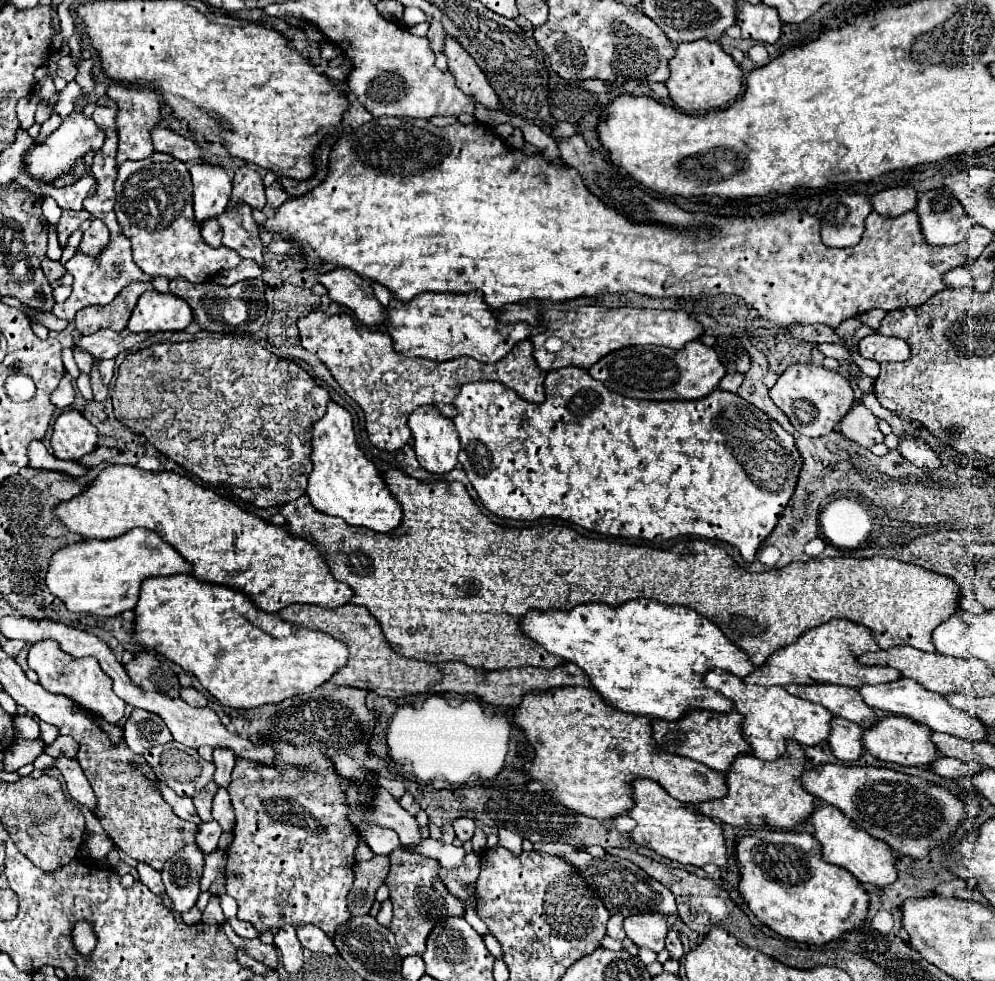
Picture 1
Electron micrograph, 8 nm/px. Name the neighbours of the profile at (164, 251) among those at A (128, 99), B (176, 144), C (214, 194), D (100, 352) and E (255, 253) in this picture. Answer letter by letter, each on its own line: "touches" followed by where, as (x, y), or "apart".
A: touches (137, 160)
B: touches (173, 156)
C: touches (191, 197)
D: apart
E: touches (233, 250)

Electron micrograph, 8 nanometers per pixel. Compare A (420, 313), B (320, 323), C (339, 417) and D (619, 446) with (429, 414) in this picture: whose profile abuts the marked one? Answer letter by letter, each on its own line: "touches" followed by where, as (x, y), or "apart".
A: apart
B: touches (412, 412)
C: apart
D: touches (459, 442)

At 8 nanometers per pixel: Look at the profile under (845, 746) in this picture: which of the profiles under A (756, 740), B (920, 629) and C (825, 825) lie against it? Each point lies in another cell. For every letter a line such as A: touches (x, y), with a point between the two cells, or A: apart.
A: touches (830, 729)
B: apart
C: apart

